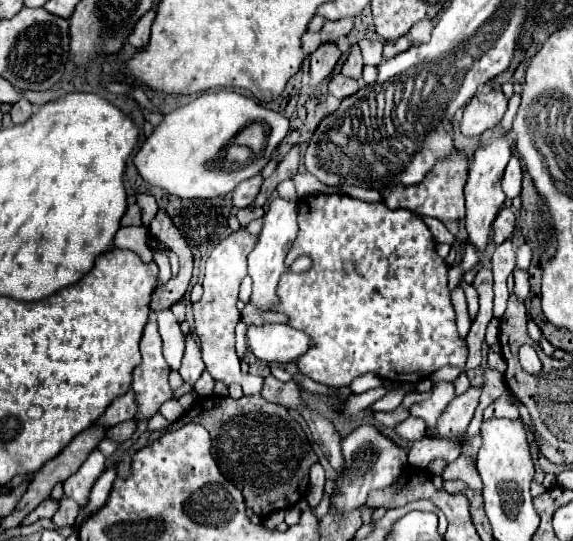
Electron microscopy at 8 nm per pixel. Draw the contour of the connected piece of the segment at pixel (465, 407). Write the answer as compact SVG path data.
M469 387L463 395L455 397L447 405L443 415L439 417L439 423L435 425L435 431L427 431L427 435L429 437L437 435L439 439L451 439L451 441L459 439L467 431L469 421L473 419L475 407L479 403L479 395L481 395L481 389Z

